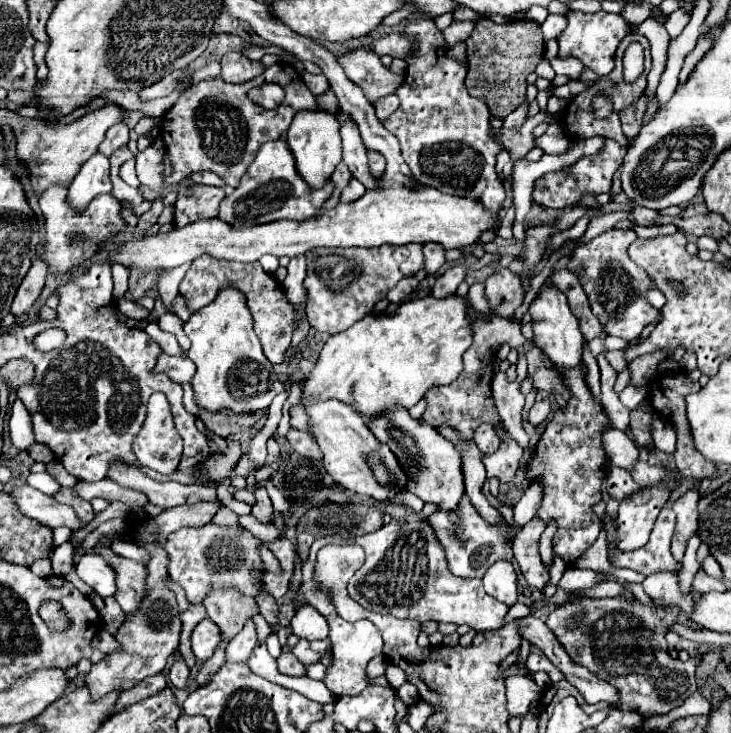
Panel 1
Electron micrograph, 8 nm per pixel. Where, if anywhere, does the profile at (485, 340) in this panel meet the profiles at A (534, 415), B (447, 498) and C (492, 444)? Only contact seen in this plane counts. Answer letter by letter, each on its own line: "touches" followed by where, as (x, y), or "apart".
A: apart
B: touches (428, 424)
C: touches (481, 425)

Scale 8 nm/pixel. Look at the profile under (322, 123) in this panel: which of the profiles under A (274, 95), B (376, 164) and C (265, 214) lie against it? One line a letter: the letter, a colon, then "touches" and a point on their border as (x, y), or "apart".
A: apart
B: apart
C: touches (297, 170)

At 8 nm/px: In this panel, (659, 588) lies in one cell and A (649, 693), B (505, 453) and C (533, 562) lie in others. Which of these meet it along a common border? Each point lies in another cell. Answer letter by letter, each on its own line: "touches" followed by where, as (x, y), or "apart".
A: touches (670, 603)
B: apart
C: apart

